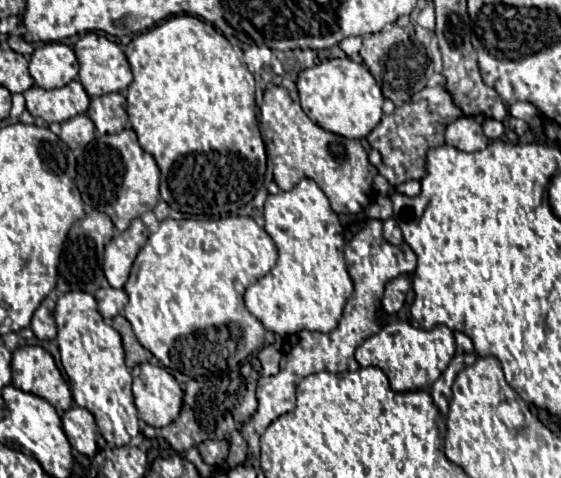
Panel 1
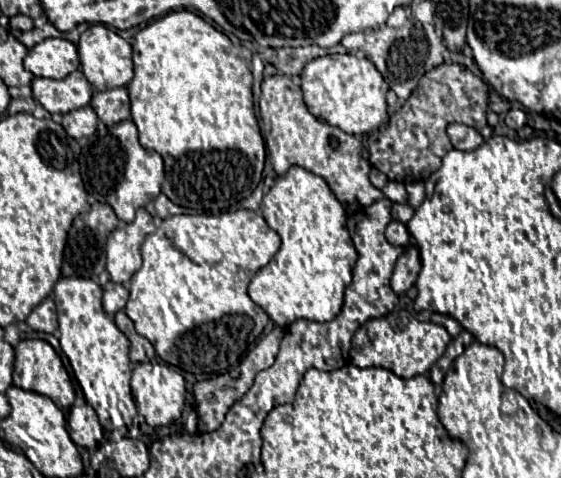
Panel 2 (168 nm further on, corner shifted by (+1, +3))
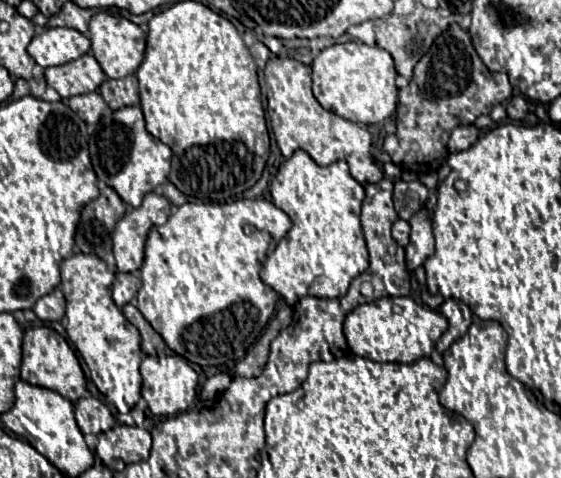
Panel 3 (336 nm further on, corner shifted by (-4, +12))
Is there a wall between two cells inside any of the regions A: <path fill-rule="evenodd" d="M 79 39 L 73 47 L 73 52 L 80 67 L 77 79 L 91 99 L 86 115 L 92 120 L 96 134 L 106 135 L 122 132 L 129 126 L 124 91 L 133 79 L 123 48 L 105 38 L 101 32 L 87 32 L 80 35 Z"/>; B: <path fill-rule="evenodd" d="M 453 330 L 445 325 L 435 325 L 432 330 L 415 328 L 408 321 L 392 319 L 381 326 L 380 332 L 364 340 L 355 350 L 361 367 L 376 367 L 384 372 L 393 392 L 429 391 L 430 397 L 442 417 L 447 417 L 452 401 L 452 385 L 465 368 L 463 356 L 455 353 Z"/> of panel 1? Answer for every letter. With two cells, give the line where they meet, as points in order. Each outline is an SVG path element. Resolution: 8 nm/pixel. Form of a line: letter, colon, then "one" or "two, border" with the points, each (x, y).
A: two, border (123, 92), (111, 92), (90, 98)
B: two, border (456, 354), (431, 384), (429, 390)

